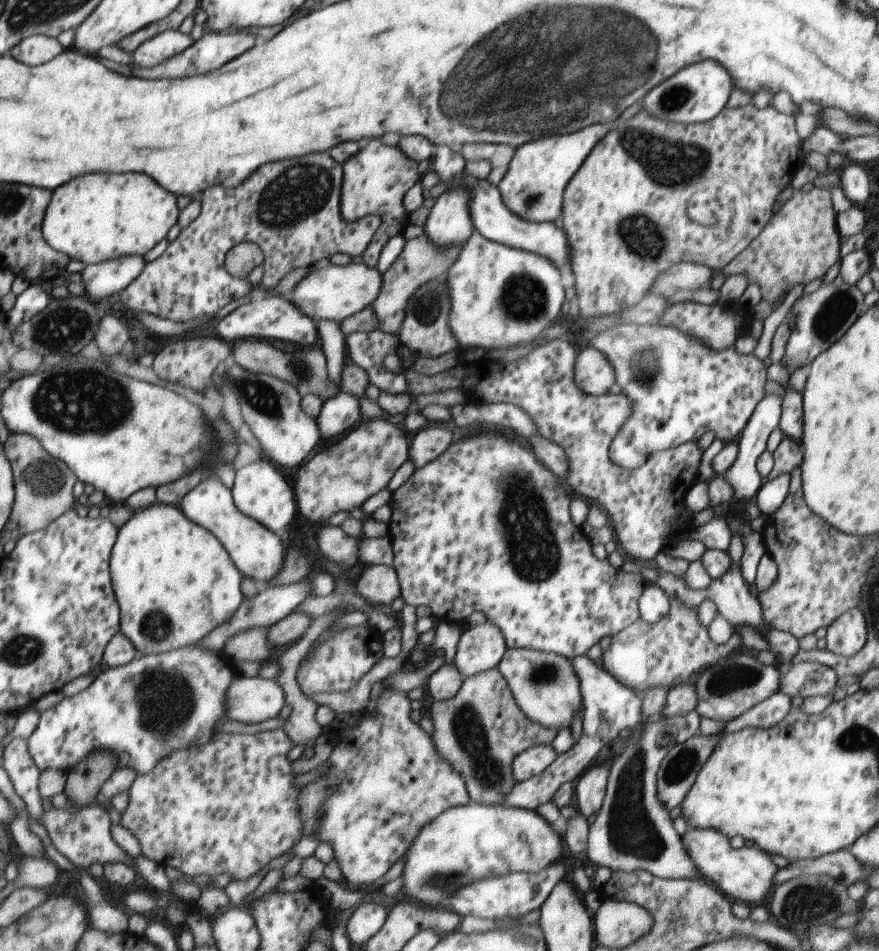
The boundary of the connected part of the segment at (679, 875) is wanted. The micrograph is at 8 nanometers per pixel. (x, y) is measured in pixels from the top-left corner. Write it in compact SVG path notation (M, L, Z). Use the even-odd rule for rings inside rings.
M695 711L671 719L657 718L645 724L637 743L629 742L613 762L607 778L606 792L593 824L588 826L585 854L597 867L613 871L643 870L661 879L703 879L684 852L682 841L673 829L666 809L658 802L656 775L675 738L688 740L698 733L700 717Z

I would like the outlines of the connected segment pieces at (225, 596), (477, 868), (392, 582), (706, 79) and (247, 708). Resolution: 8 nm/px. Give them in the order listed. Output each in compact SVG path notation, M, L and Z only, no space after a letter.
M155 502L135 513L120 529L111 563L115 593L122 609L121 633L133 642L139 655L167 653L203 641L218 627L230 623L246 600L241 588L245 577L222 542L172 505Z
M471 801L465 806L444 811L418 833L411 847L404 854L403 887L399 892L408 900L433 907L442 903L446 904L445 900L449 899L460 887L474 883L476 879L505 876L515 872L536 874L543 871L543 868L555 863L559 858L561 838L535 811L507 807L502 804L481 805Z
M369 565L363 569L363 574L359 576L356 584L359 597L366 601L372 608L382 605L391 605L391 602L401 594L398 576L391 566Z
M711 60L699 62L699 64L693 64L691 68L683 68L683 72L677 72L675 76L671 76L671 80L666 79L647 92L640 101L640 110L644 110L647 115L655 119L666 122L687 126L705 123L718 115L721 108L725 106L729 92L731 92L731 80L733 78L729 78L727 72L719 64Z
M239 677L228 693L228 719L257 724L276 718L286 706L286 693L275 679Z

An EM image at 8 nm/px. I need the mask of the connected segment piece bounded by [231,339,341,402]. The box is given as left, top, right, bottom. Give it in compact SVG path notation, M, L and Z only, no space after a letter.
M247 340L235 342L233 345L233 362L238 363L247 371L273 376L275 379L286 381L293 384L302 397L308 395L319 396L324 402L338 396L341 391L339 386L335 385L328 374L328 359L322 346L316 345L307 347L301 352L283 352L269 342L256 340Z

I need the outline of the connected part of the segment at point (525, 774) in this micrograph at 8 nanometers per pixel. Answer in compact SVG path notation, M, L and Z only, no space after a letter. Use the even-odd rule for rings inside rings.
M534 745L519 752L511 764L515 782L531 779L541 774L554 763L553 758L555 754L549 745Z

